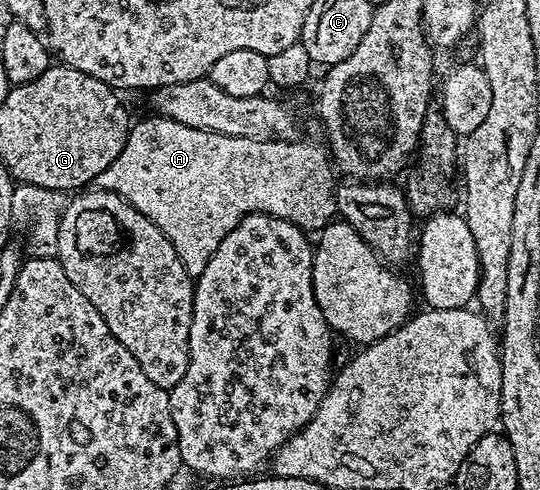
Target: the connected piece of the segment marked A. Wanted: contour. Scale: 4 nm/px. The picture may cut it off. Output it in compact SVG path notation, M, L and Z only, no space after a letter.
M153 117L131 125L124 148L120 148L120 156L116 156L116 160L100 172L96 186L100 190L116 192L148 216L148 220L152 220L152 224L168 236L172 248L176 248L180 264L184 264L192 276L202 274L204 268L208 268L208 260L212 252L220 248L220 240L224 240L224 236L228 236L228 232L232 232L244 216L271 214L295 222L307 232L323 230L335 217L336 174L327 155L323 151L322 155L316 147L295 140L261 142L258 139L224 136L200 128L188 128L171 118Z

